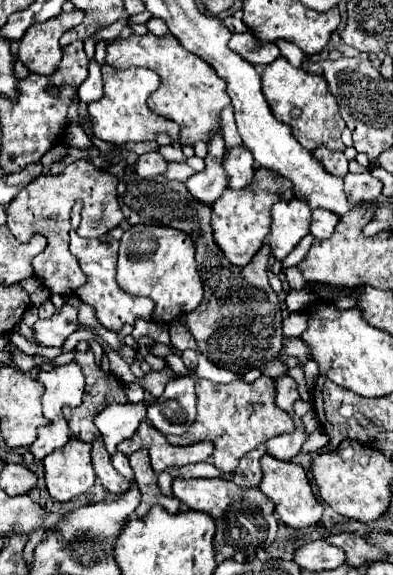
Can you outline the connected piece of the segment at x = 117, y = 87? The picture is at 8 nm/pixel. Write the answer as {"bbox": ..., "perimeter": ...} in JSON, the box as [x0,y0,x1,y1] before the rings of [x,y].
{"bbox":[88,65,178,145],"perimeter":[[[102,65],[102,77],[104,77],[104,97],[88,105],[94,135],[98,139],[116,145],[126,145],[130,141],[136,143],[154,141],[158,133],[168,133],[174,141],[178,141],[178,125],[174,125],[170,119],[152,113],[150,107],[146,105],[150,93],[154,93],[160,85],[160,77],[154,71],[144,67],[130,67],[126,71],[116,71],[110,65]]]}

